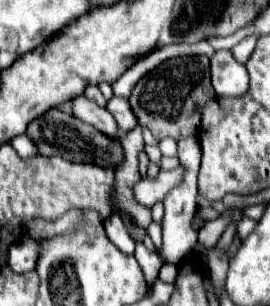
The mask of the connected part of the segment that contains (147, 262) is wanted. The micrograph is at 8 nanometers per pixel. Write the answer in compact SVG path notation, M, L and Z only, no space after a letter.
M136 242L135 258L137 258L139 266L143 268L145 278L147 278L149 282L151 282L151 280L155 282L155 280L157 280L157 274L159 274L159 268L163 266L161 256L159 256L157 252L149 252L149 250L143 246L143 242Z

